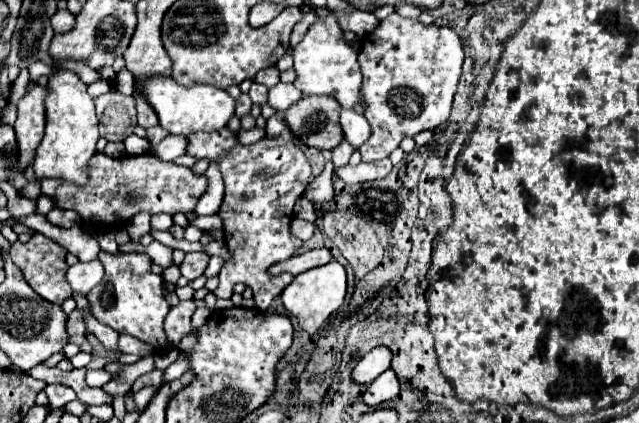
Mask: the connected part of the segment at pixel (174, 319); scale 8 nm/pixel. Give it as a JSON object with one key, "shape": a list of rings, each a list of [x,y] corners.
{"shape":[[[194,299],[180,301],[180,305],[176,305],[176,307],[170,309],[170,313],[166,317],[166,323],[164,323],[170,347],[180,349],[182,337],[186,337],[188,333],[194,331],[192,329],[192,321],[190,321],[192,313],[194,313]]]}

